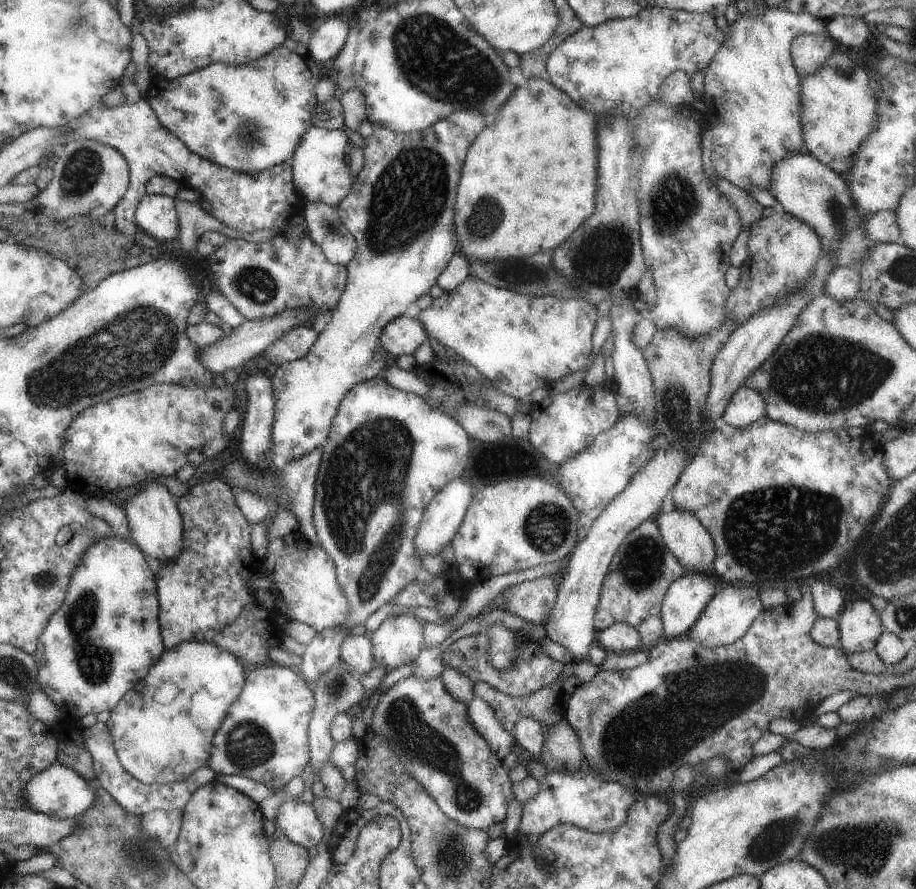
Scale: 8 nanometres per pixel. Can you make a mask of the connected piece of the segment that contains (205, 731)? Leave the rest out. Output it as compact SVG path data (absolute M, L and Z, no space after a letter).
M186 641L171 650L174 652L164 652L154 668L150 668L148 676L144 678L146 686L138 686L127 692L110 711L111 715L106 722L122 768L137 781L146 784L163 785L183 781L199 768L207 766L213 736L220 728L230 704L238 698L247 675L240 660L234 654L216 646L214 641Z

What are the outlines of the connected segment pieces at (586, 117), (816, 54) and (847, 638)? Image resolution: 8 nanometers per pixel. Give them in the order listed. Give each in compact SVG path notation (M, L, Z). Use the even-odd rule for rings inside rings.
M546 78L528 79L526 84L512 91L510 100L505 100L504 106L498 108L498 112L494 114L494 122L478 133L474 144L470 146L465 156L460 182L457 186L458 196L456 196L454 238L457 242L457 252L467 256L471 263L472 261L512 260L553 251L594 212L594 196L598 190L596 178L598 178L598 116L584 110L582 105L578 106L578 103L575 103L568 94L556 88Z
M802 34L794 38L790 52L800 78L814 74L835 51L836 42L825 34Z
M866 600L849 602L837 619L838 646L846 653L860 653L874 649L883 627L880 613Z

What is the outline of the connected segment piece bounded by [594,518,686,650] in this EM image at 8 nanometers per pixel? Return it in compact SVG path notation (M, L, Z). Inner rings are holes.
M646 519L632 529L612 558L602 583L594 615L596 630L603 631L614 623L633 626L640 635L643 649L649 649L663 639L661 602L670 585L686 572L678 559L666 548L656 521Z

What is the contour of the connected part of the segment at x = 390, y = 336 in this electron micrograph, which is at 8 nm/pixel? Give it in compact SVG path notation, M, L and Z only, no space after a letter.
M402 315L383 328L380 344L395 360L403 354L413 354L427 336L426 327L419 318Z

